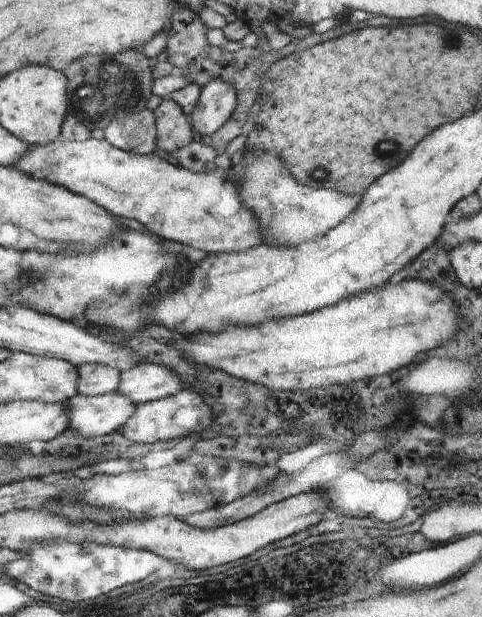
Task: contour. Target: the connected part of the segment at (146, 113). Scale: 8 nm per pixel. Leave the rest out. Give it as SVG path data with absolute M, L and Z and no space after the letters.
M143 109L141 112L125 113L115 116L111 119L111 124L105 128L104 138L112 143L115 147L127 152L134 152L138 155L148 155L156 151L156 122L154 111Z

